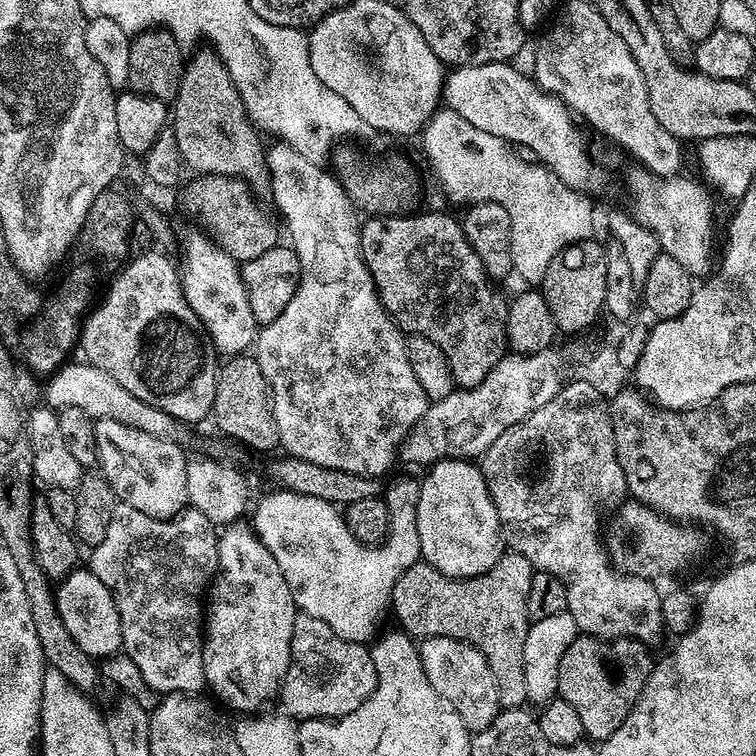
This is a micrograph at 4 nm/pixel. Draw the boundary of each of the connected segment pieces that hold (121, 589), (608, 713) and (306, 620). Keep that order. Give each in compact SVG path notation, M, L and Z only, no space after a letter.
M117 502L114 514L110 514L106 538L95 544L91 552L90 570L114 598L122 622L123 651L140 668L143 683L159 694L199 693L205 687L202 625L206 620L206 593L220 557L217 526L193 507L171 520L159 520L134 510L134 506Z
M580 634L566 654L562 654L562 663L558 666L558 696L574 706L589 741L610 738L632 713L654 664L648 652L647 647L637 647L630 640L600 640L597 636Z
M297 615L292 631L292 657L278 693L278 700L284 703L283 711L300 722L326 720L335 722L358 708L376 688L376 660L364 649L359 640L338 638L326 622L313 616Z

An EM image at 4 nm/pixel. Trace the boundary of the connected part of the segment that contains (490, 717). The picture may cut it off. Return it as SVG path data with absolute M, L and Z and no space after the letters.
M425 636L419 641L418 651L422 670L426 670L426 678L430 678L430 686L454 706L469 733L489 728L502 709L498 678L494 678L494 670L490 670L490 662L486 662L484 655L467 640L454 636Z

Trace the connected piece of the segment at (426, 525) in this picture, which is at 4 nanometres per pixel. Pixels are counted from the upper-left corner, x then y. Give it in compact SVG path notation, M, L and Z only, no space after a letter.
M449 458L435 461L427 472L428 477L420 480L416 511L423 563L458 580L486 574L501 558L502 529L481 469L467 459Z

